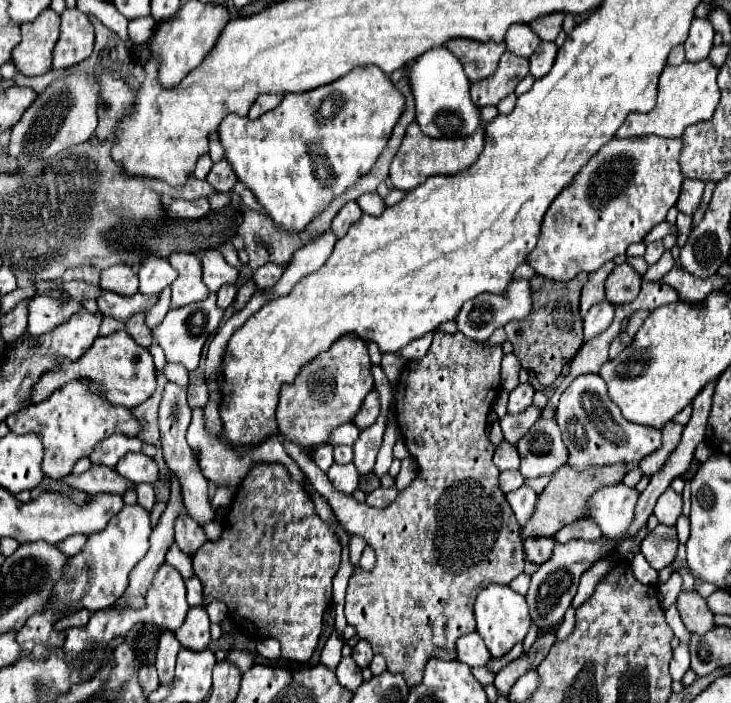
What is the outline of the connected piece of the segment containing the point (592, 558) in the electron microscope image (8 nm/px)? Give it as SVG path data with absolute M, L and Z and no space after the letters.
M599 538L595 542L585 542L585 540L571 540L567 544L555 544L555 552L553 552L553 558L547 560L545 564L539 566L539 570L531 576L531 584L529 584L529 590L525 594L525 600L527 600L527 606L529 606L529 612L531 612L531 620L541 628L553 628L557 626L567 608L571 606L571 600L577 592L577 586L579 586L579 578L583 572L587 572L595 562L601 560L603 554L615 550L619 544L615 540L609 540L609 538Z

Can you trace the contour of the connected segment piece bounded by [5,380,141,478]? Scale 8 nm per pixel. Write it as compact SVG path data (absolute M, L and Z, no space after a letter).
M85 380L69 382L65 388L53 392L47 400L25 406L17 414L11 414L5 422L13 434L39 434L43 440L43 462L41 470L49 478L63 478L71 474L75 462L81 456L89 456L101 440L109 438L111 434L125 434L135 436L141 430L141 424L133 418L129 408L111 406L109 402L101 400L93 390L91 384L85 384Z

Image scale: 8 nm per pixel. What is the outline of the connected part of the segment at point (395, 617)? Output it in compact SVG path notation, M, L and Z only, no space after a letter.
M435 332L427 356L403 368L397 380L399 398L395 412L409 454L417 462L417 478L387 508L371 508L365 502L357 502L351 494L335 490L325 472L297 444L283 440L287 454L309 478L311 486L329 502L347 532L363 536L375 550L375 568L371 572L353 570L349 578L345 618L347 624L355 626L359 638L371 644L375 654L383 654L387 670L403 674L409 686L421 684L429 658L455 660L453 644L457 636L475 632L473 600L477 592L489 584L509 584L523 572L525 552L519 524L513 520L509 502L499 488L499 470L493 464L495 444L487 436L487 414L491 412L493 398L501 392L501 358L501 346L469 340L461 332Z

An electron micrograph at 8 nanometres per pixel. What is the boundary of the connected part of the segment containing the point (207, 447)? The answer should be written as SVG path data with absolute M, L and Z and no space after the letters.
M193 410L193 418L187 430L187 442L193 450L199 452L201 471L215 486L237 490L241 478L245 478L245 474L253 466L249 456L239 456L233 448L223 446L219 436L213 436L205 430L203 410Z

